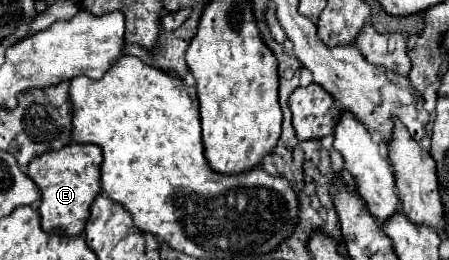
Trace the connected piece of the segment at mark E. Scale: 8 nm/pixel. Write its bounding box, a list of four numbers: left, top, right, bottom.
[26,145,102,235]

